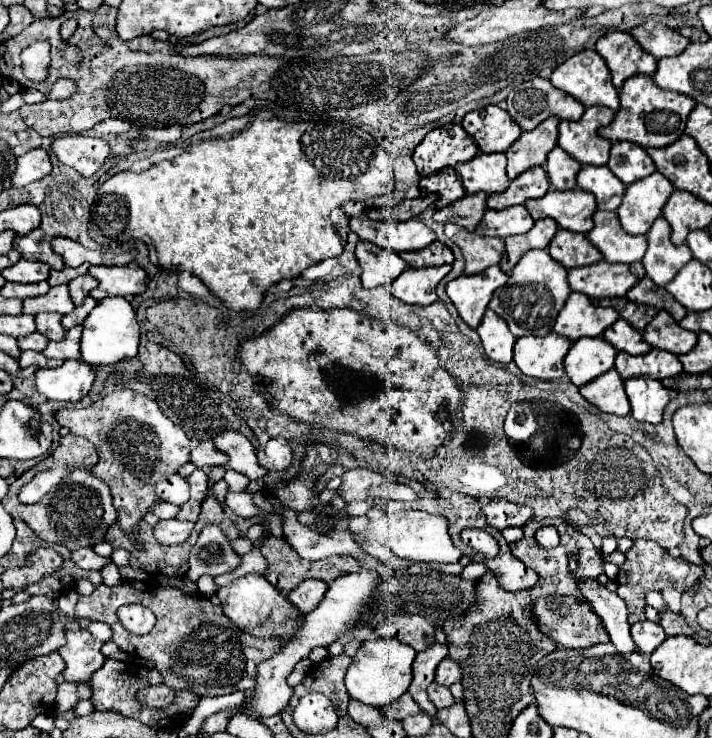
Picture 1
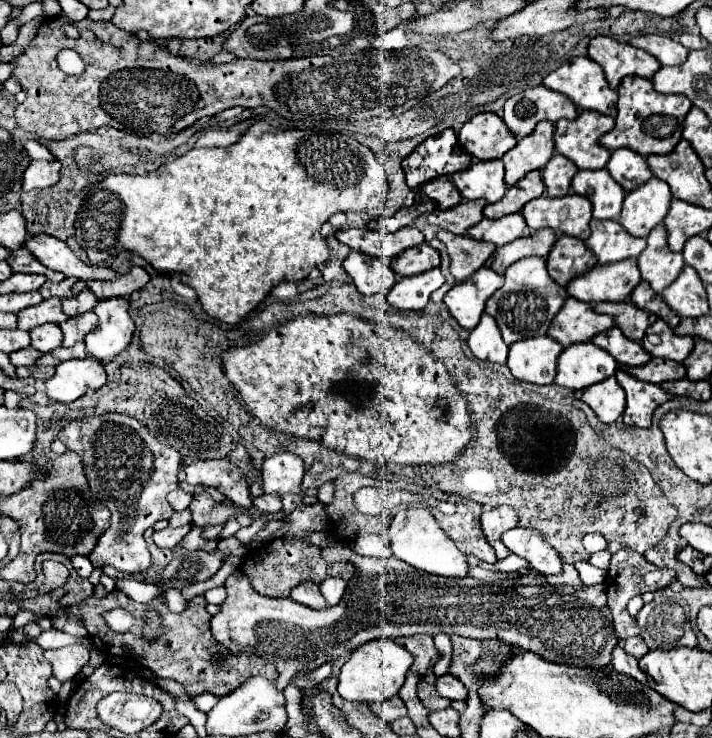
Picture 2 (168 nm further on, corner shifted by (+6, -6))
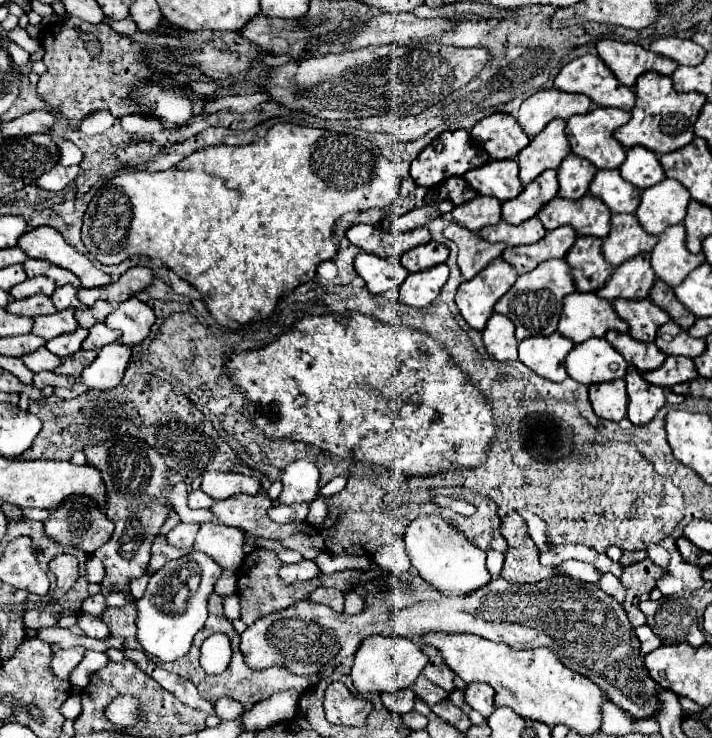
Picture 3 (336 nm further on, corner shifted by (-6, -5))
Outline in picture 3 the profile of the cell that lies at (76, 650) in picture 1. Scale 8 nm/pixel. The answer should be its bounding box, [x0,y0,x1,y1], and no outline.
[50,648,84,680]

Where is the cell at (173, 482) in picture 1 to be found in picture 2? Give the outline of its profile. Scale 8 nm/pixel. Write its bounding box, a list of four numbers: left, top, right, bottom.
[168,487,192,511]

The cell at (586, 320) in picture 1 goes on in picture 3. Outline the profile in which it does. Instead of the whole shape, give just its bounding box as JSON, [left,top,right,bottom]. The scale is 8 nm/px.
[558,292,628,344]

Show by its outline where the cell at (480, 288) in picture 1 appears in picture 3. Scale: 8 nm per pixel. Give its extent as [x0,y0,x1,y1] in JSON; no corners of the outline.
[456,258,518,330]

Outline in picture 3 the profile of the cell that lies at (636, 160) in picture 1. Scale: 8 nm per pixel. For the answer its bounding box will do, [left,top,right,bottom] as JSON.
[620,146,666,190]

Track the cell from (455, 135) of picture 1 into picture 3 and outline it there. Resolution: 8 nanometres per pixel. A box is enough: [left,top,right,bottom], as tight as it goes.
[410,130,490,186]

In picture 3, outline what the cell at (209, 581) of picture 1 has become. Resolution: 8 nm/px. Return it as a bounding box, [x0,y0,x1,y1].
[224,594,240,620]

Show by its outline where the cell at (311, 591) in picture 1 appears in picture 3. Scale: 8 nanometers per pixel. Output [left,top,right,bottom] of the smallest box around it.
[310,588,344,612]

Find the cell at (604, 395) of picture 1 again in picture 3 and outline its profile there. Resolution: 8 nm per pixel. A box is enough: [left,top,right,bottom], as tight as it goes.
[590,380,628,420]

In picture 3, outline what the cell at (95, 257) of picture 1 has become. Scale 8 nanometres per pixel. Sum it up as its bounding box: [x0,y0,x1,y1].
[18,226,110,288]

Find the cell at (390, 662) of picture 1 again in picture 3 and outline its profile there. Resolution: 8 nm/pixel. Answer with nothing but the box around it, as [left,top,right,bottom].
[350,636,428,694]

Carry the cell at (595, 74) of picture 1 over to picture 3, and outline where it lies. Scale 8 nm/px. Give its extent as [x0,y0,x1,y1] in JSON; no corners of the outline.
[554,54,636,112]

